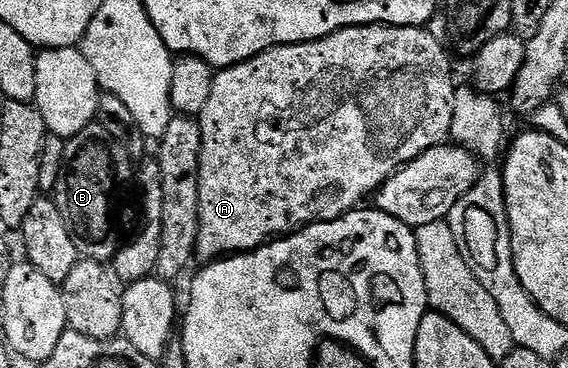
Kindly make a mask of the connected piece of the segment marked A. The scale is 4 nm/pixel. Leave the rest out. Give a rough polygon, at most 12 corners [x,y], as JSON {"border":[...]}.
{"border":[[348,26],[218,69],[196,257],[450,141],[446,43]]}

